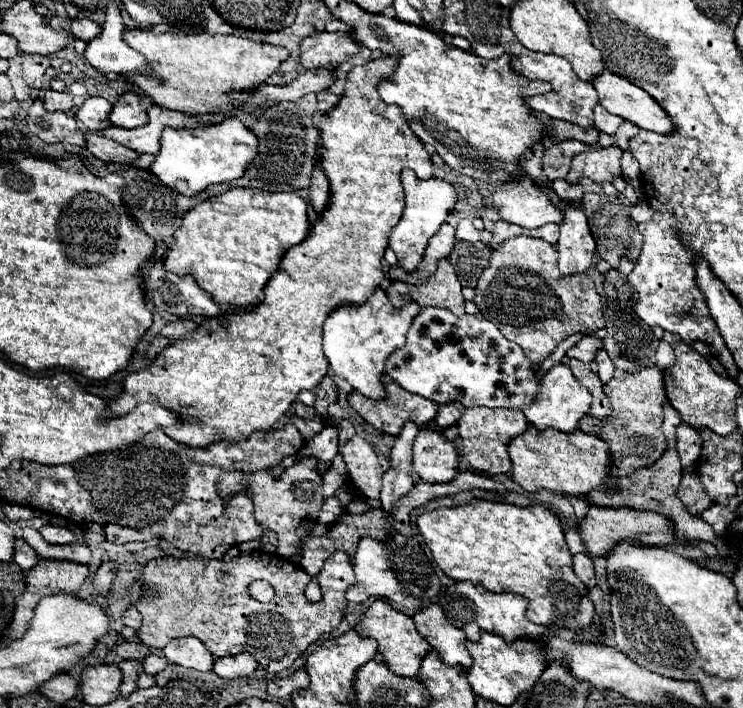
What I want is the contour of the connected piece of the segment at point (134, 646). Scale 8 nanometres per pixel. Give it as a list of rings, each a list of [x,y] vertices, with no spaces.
[[[121,642],[117,644],[117,650],[121,658],[145,658],[147,654],[151,654],[151,648],[141,642]]]

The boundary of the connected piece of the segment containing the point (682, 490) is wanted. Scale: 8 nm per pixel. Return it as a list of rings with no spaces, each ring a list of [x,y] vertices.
[[[695,468],[683,470],[683,478],[681,478],[681,484],[679,484],[677,496],[681,498],[681,502],[685,504],[685,508],[691,514],[699,514],[699,512],[707,510],[709,506],[713,506],[713,502],[709,500],[709,496],[705,494],[705,490],[699,482],[699,476],[697,476]]]

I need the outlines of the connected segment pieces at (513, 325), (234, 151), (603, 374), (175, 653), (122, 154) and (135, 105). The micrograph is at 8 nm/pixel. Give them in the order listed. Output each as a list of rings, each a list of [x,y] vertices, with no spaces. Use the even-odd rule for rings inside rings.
[[[517,236],[505,240],[501,248],[493,250],[489,266],[483,270],[477,282],[473,302],[477,304],[481,314],[501,330],[505,338],[523,348],[523,352],[529,356],[533,364],[541,364],[555,350],[555,346],[567,336],[575,332],[593,334],[605,326],[601,296],[597,294],[593,280],[587,278],[585,274],[561,276],[561,272],[557,272],[557,250],[549,242],[529,236]]]
[[[227,118],[223,122],[211,124],[209,128],[191,128],[191,130],[173,130],[165,128],[161,136],[161,152],[149,170],[169,188],[177,190],[183,196],[195,196],[211,184],[231,182],[245,174],[245,168],[257,156],[259,138],[239,120]]]
[[[601,348],[601,352],[597,352],[595,362],[597,362],[597,366],[599,366],[599,372],[597,372],[597,374],[599,374],[601,382],[603,382],[603,384],[605,384],[605,382],[609,382],[609,380],[611,380],[611,376],[613,376],[615,366],[613,366],[613,362],[611,362],[611,358],[609,358],[607,350],[603,350],[603,348]]]
[[[177,638],[163,648],[163,656],[179,666],[209,672],[213,668],[213,654],[197,638]]]
[[[87,134],[87,150],[95,154],[95,158],[105,160],[105,162],[123,162],[123,164],[133,164],[139,154],[131,152],[129,148],[105,138],[105,136],[95,136]]]
[[[125,92],[119,96],[117,104],[109,114],[111,124],[121,128],[137,128],[147,124],[147,112],[139,104],[139,96],[135,92]]]

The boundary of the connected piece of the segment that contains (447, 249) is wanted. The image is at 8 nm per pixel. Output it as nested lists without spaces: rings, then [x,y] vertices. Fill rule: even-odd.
[[[443,224],[439,228],[439,232],[429,240],[423,262],[431,264],[431,266],[437,266],[437,262],[441,258],[447,258],[451,254],[453,244],[455,244],[455,228],[451,224]]]

